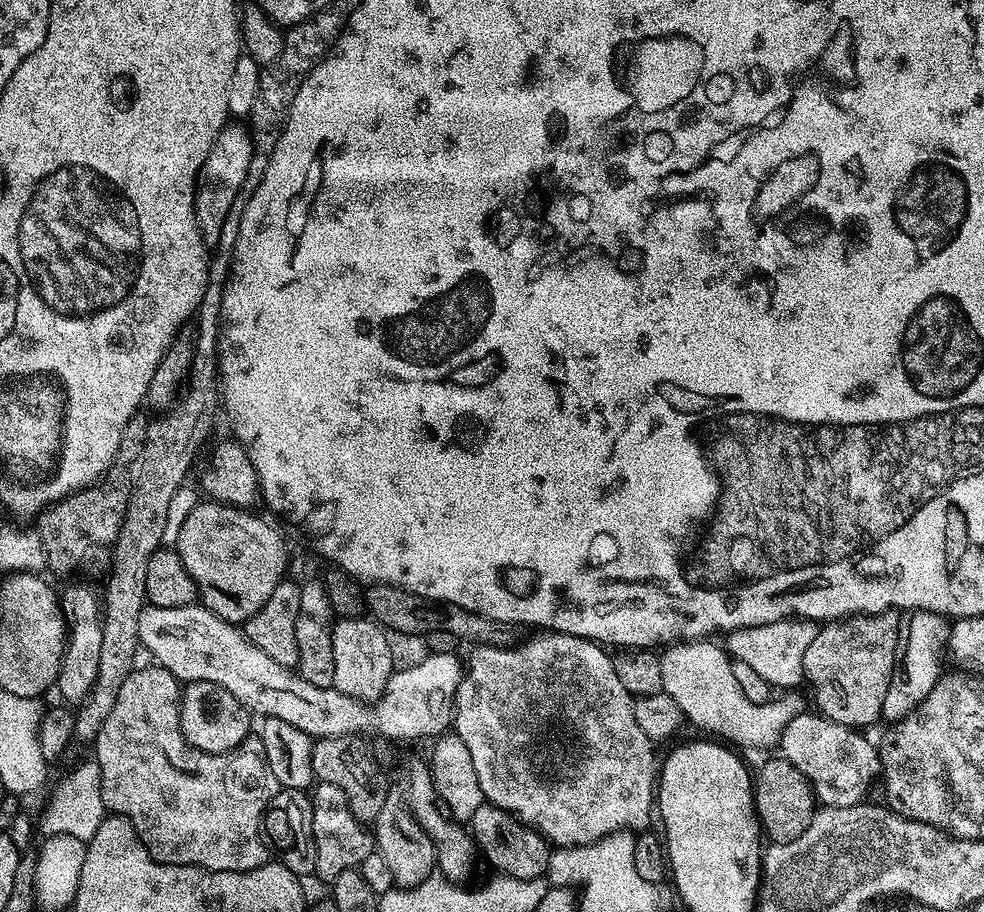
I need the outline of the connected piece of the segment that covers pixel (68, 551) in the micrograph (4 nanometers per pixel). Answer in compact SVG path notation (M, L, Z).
M113 463L99 482L73 492L39 513L38 531L44 541L44 563L49 573L72 576L75 572L85 572L88 576L96 576L109 571L112 546L120 533L132 489L129 465L120 463Z

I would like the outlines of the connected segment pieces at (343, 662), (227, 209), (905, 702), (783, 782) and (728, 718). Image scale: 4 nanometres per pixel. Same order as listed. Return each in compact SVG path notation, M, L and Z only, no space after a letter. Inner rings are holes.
M371 618L337 619L332 626L334 642L334 682L332 687L361 702L380 699L394 671L390 650L386 646L386 631Z
M229 122L224 129L214 138L210 146L210 154L200 171L200 179L196 186L196 221L200 233L204 235L204 243L215 246L224 232L224 223L240 196L240 191L245 191L248 182L250 162L254 155L252 151L252 134L240 122Z
M917 608L909 611L900 621L898 630L898 646L896 647L896 665L890 678L890 686L886 690L886 698L882 701L881 717L885 721L895 722L915 710L934 690L940 680L942 669L940 663L948 652L949 617L939 616L937 612Z
M777 758L768 760L754 776L754 795L756 797L756 818L760 821L763 835L773 844L794 842L810 826L812 815L818 807L818 801L812 792L810 782L798 766L789 760Z
M708 638L677 642L659 653L663 692L674 698L689 725L692 723L704 732L713 732L716 735L713 737L737 749L768 748L771 744L773 747L784 727L798 714L795 702L779 698L773 698L766 704L750 702L734 678L727 651L712 642Z

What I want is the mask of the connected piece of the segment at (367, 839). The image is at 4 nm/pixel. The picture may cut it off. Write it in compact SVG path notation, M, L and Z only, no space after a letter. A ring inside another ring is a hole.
M317 783L311 789L312 801L312 837L314 838L315 879L331 882L351 868L359 869L362 858L368 857L374 850L374 836L365 825L359 824L348 805L346 794L338 786Z

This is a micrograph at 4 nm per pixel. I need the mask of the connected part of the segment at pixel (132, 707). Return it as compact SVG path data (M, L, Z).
M159 666L140 667L133 667L126 682L122 682L122 690L118 690L118 698L114 701L114 710L110 710L110 718L106 718L106 722L102 722L102 730L98 730L94 741L94 747L96 747L94 759L100 767L100 793L105 809L117 816L124 816L132 823L138 838L159 864L193 864L199 868L208 868L212 872L249 872L258 866L269 863L270 849L262 832L260 836L260 819L264 816L264 808L266 812L266 809L271 805L272 797L281 791L281 786L278 778L274 778L274 770L270 770L270 766L266 762L264 747L259 735L250 734L238 747L232 748L228 752L203 752L197 748L191 748L184 740L180 729L180 693L182 688L176 676L170 674L170 670Z

